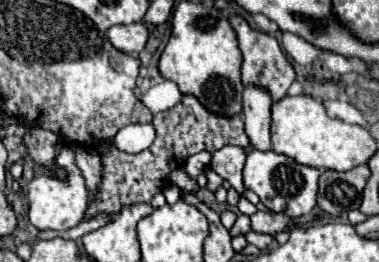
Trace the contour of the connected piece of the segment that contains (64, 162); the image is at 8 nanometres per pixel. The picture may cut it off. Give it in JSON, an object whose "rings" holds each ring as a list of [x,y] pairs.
{"rings":[[[62,148],[62,152],[54,158],[54,168],[64,168],[68,172],[66,180],[58,180],[54,176],[36,174],[36,178],[28,186],[28,216],[30,222],[38,230],[68,230],[74,228],[86,214],[88,208],[88,192],[84,186],[84,178],[80,168],[74,162],[74,152],[70,148]]]}

